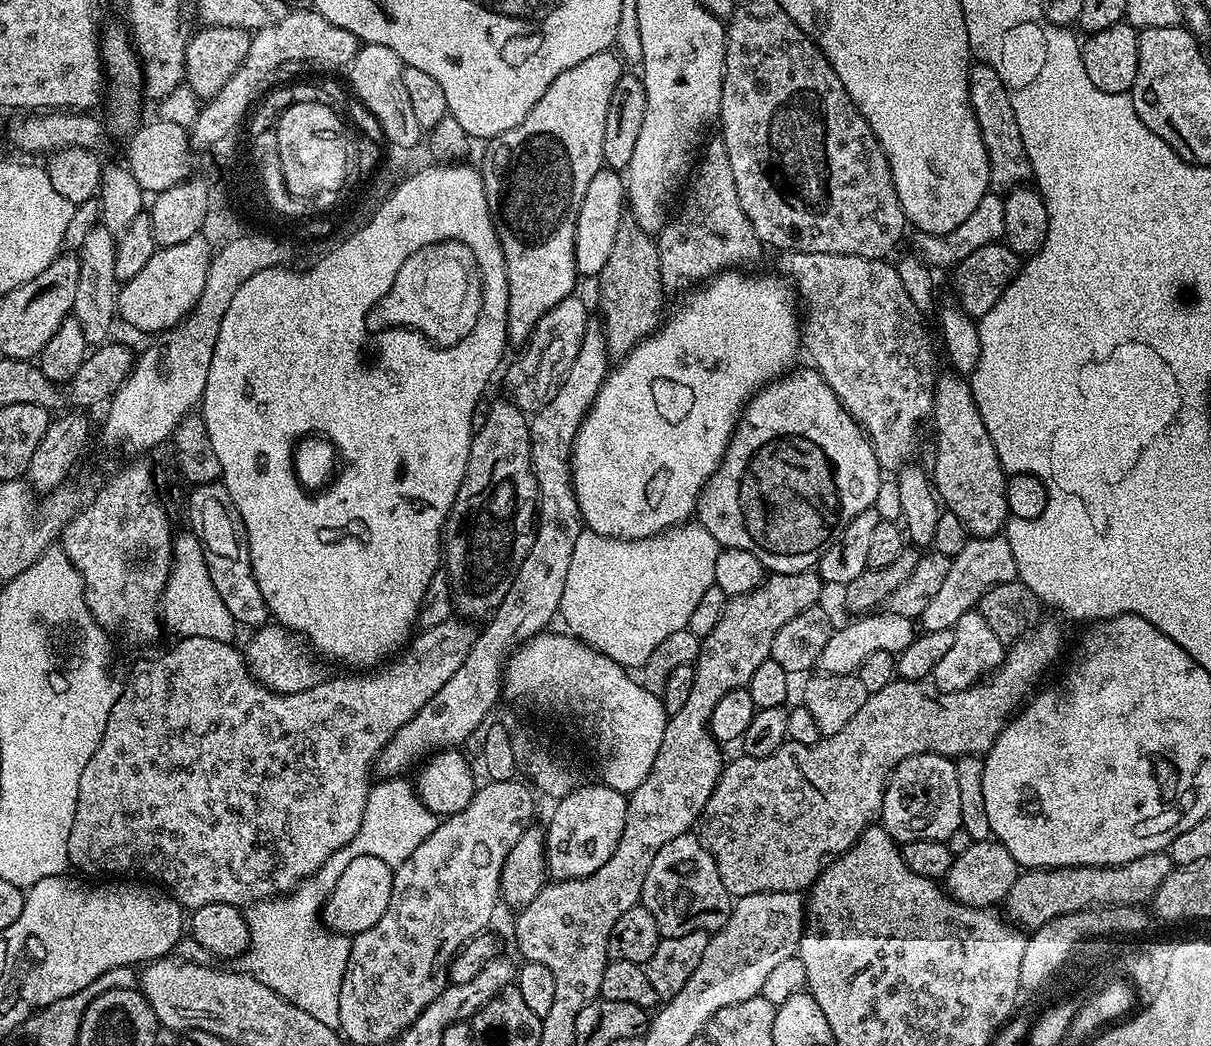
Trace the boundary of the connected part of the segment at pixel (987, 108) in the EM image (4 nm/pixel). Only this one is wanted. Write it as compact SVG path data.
M973 63L968 69L968 93L982 142L986 146L986 158L990 166L988 187L997 194L1007 194L1013 188L1023 185L1024 179L1032 176L1030 158L1026 146L1022 146L1022 130L1018 130L1018 118L1014 118L1014 106L1010 106L1010 94L994 74L989 64Z

